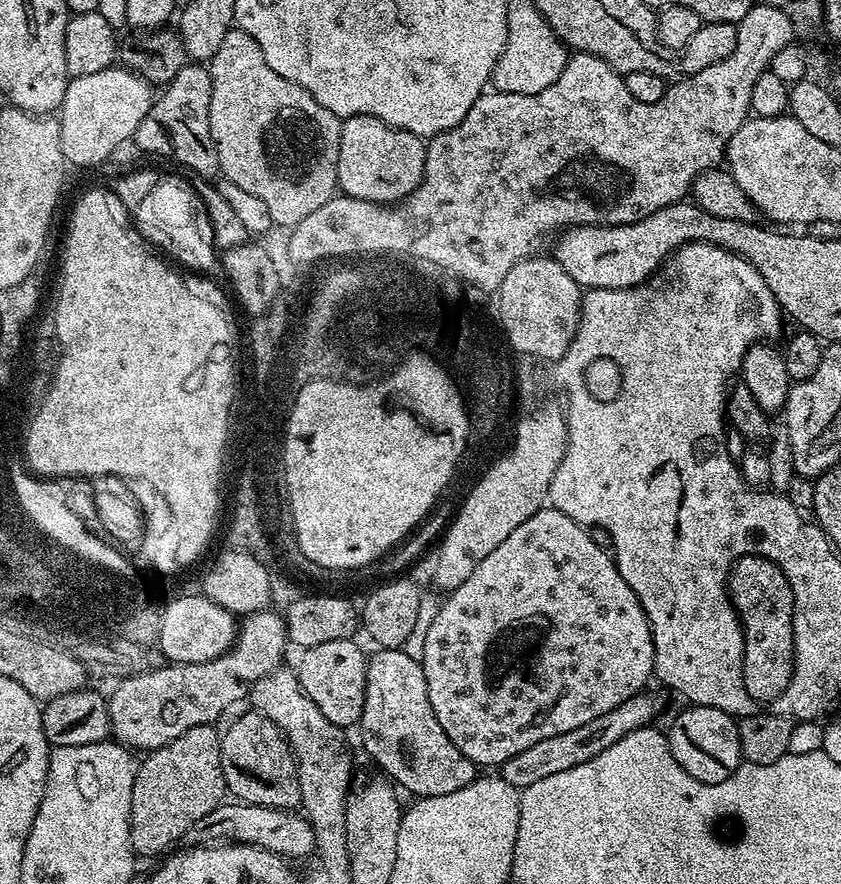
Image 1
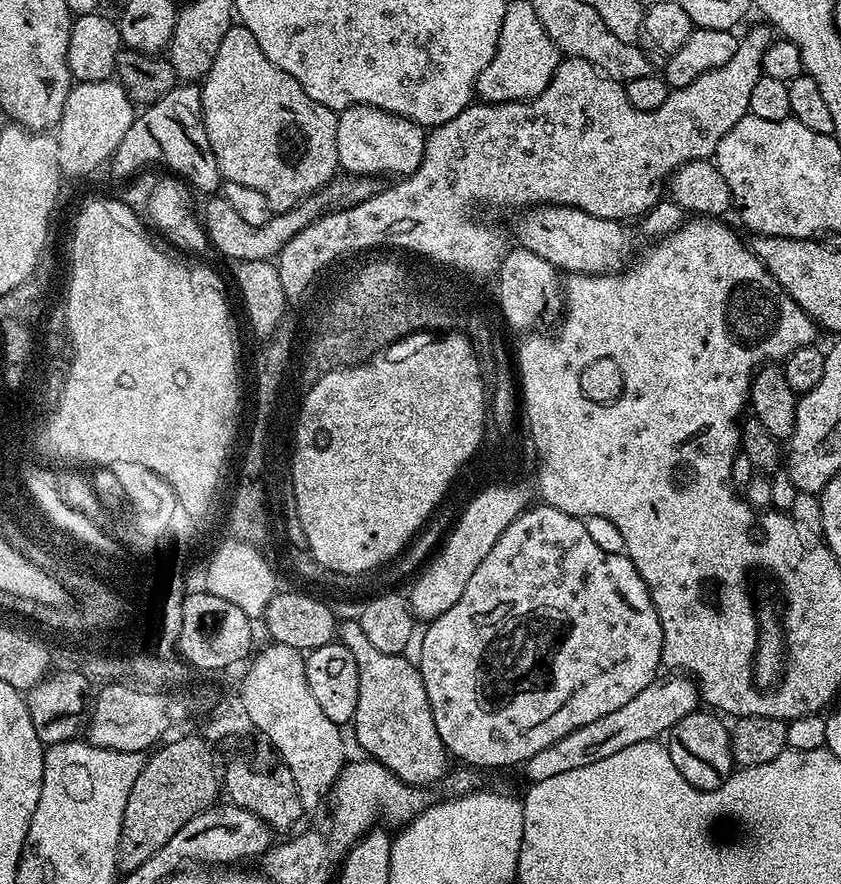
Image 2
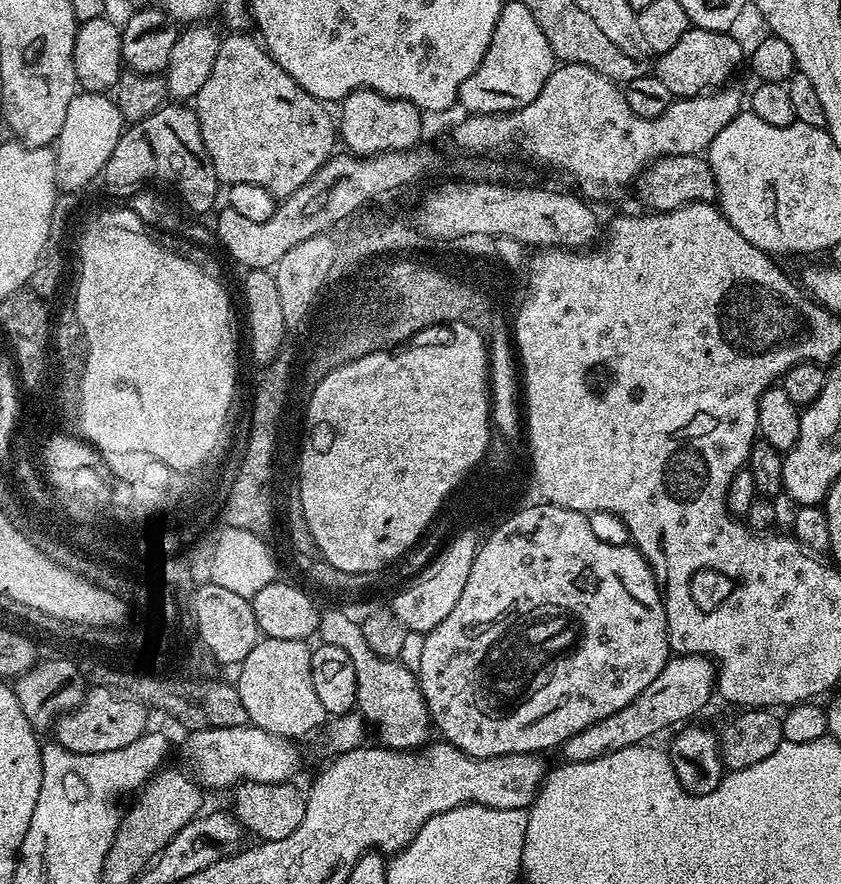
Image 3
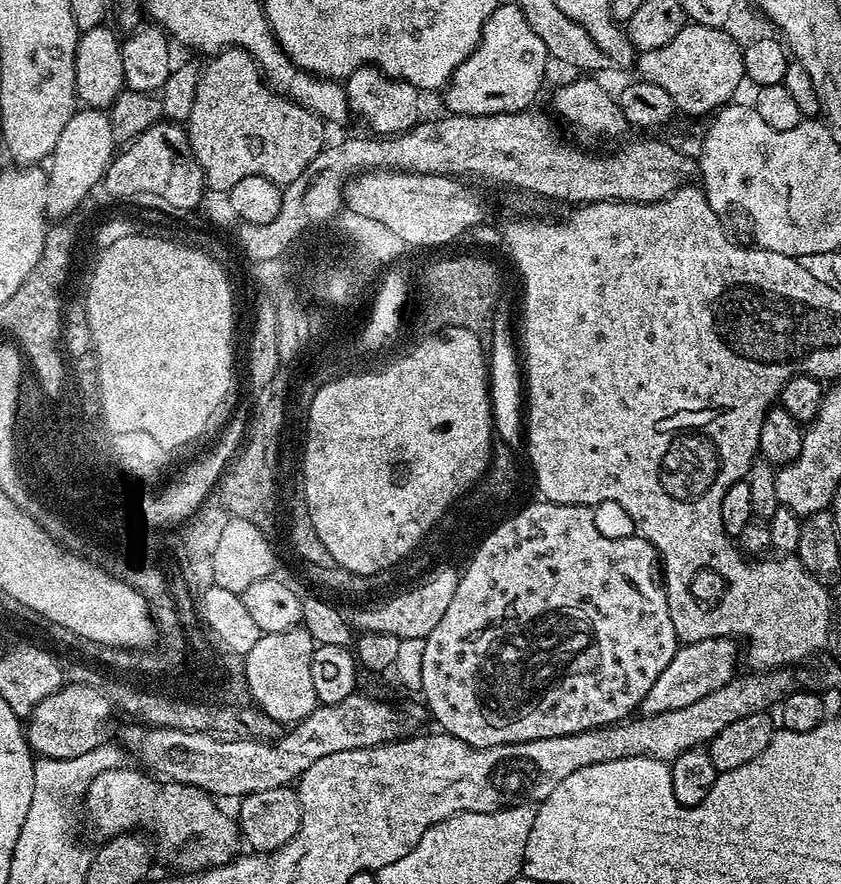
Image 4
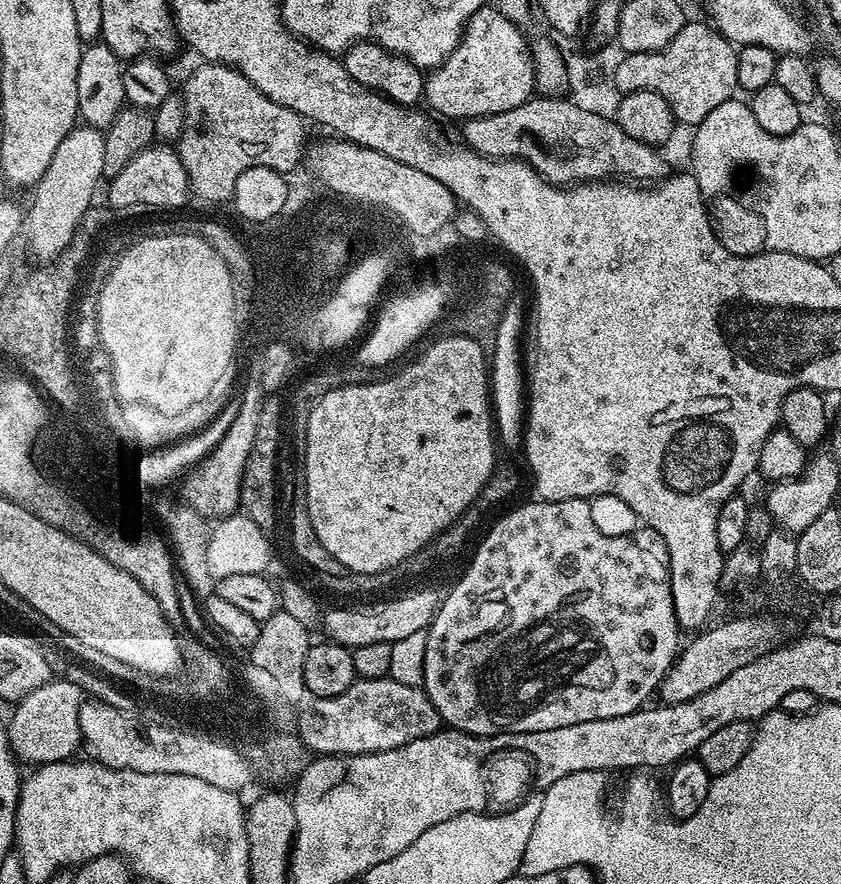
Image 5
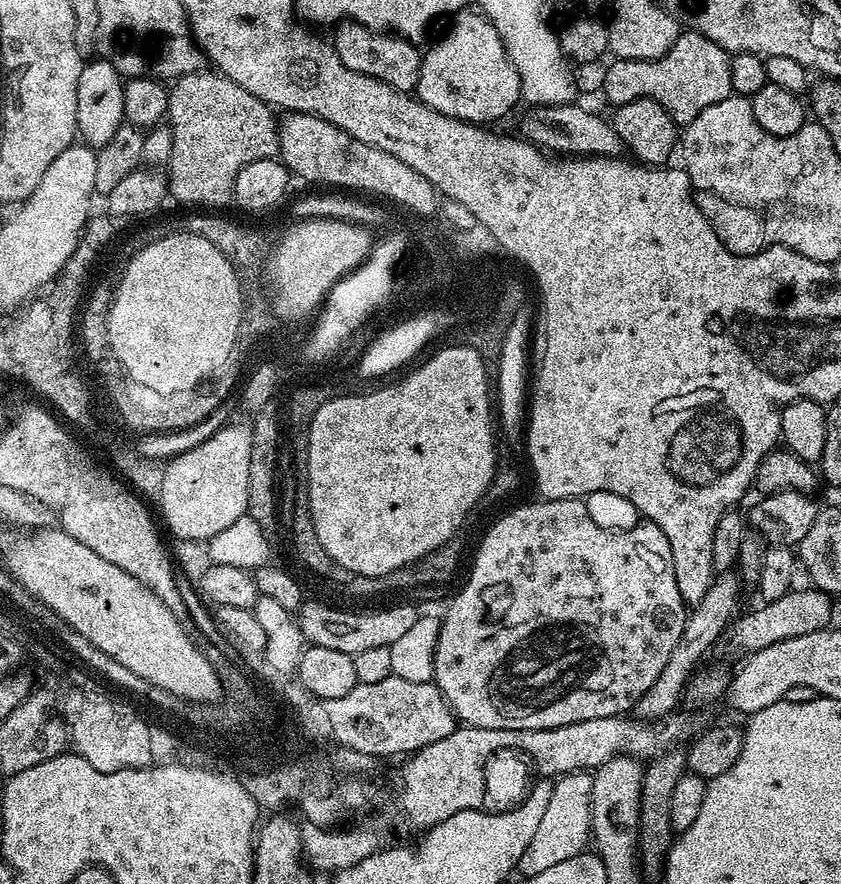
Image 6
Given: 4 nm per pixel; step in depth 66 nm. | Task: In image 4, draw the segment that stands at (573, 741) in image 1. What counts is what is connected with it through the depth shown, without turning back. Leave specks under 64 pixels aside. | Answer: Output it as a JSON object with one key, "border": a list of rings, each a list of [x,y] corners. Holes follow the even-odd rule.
{"border":[[[719,636],[677,647],[674,658],[670,658],[670,666],[666,666],[666,670],[658,674],[654,686],[646,690],[646,698],[642,698],[639,711],[646,716],[657,716],[670,710],[682,710],[684,706],[706,698],[706,694],[722,690],[722,686],[732,681],[737,671],[736,644],[735,639]]]}

